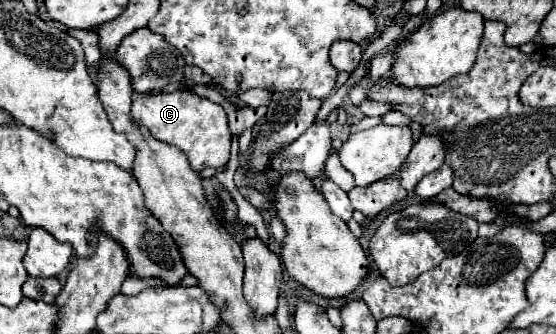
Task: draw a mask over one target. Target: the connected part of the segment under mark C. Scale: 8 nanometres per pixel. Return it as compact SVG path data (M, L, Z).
M193 91L141 95L133 101L131 115L139 125L145 125L157 141L179 147L195 171L205 167L221 169L229 161L231 131L227 127L227 113L219 103L213 103L207 97L201 97Z

